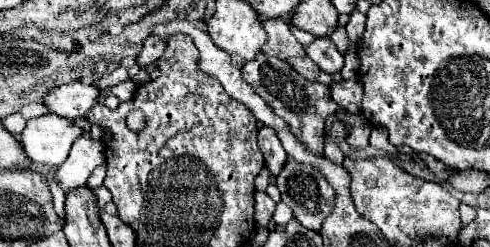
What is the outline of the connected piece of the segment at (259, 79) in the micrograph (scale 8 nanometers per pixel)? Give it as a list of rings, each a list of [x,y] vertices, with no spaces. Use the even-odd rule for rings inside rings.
[[[258,53],[258,57],[244,63],[242,79],[274,109],[274,113],[278,113],[290,125],[290,129],[294,129],[294,133],[298,133],[298,139],[304,141],[308,149],[324,149],[322,133],[326,121],[330,115],[338,115],[338,111],[342,111],[342,107],[332,99],[328,85],[310,83],[302,79],[296,71],[292,71],[290,65],[286,65],[282,59],[264,53]]]

